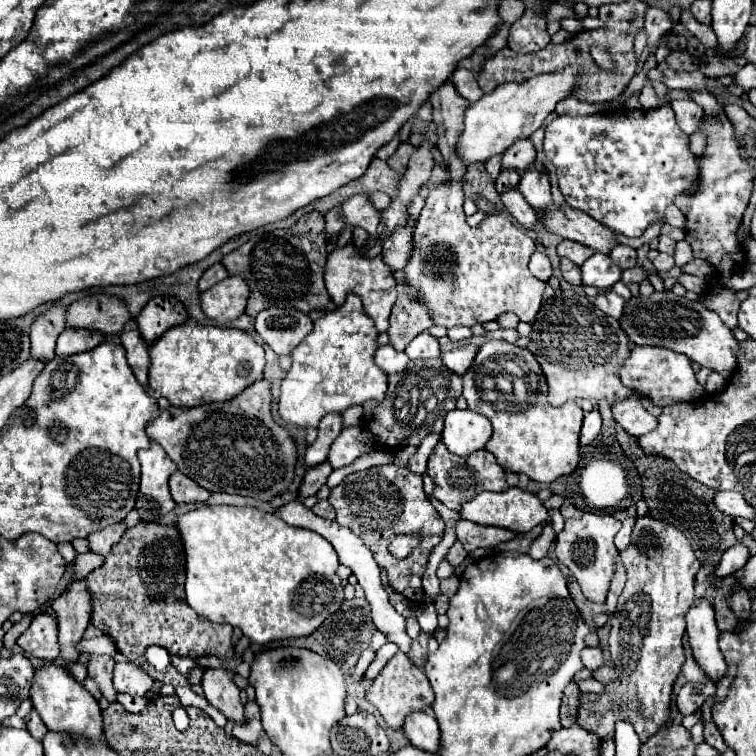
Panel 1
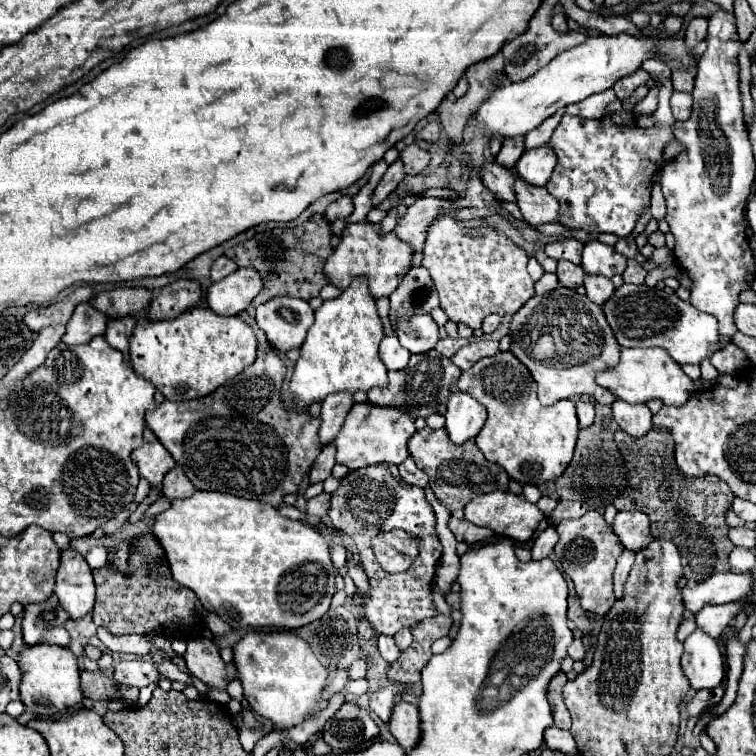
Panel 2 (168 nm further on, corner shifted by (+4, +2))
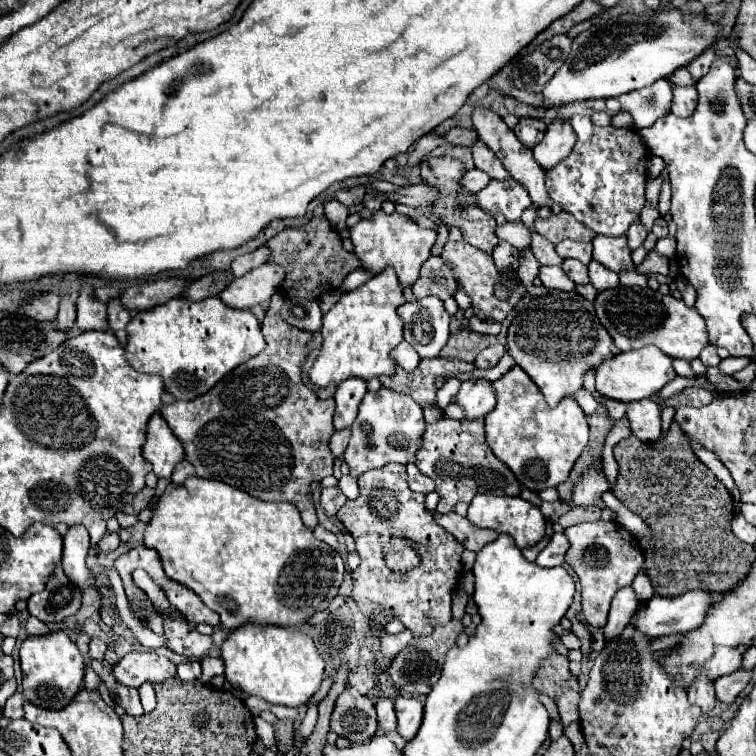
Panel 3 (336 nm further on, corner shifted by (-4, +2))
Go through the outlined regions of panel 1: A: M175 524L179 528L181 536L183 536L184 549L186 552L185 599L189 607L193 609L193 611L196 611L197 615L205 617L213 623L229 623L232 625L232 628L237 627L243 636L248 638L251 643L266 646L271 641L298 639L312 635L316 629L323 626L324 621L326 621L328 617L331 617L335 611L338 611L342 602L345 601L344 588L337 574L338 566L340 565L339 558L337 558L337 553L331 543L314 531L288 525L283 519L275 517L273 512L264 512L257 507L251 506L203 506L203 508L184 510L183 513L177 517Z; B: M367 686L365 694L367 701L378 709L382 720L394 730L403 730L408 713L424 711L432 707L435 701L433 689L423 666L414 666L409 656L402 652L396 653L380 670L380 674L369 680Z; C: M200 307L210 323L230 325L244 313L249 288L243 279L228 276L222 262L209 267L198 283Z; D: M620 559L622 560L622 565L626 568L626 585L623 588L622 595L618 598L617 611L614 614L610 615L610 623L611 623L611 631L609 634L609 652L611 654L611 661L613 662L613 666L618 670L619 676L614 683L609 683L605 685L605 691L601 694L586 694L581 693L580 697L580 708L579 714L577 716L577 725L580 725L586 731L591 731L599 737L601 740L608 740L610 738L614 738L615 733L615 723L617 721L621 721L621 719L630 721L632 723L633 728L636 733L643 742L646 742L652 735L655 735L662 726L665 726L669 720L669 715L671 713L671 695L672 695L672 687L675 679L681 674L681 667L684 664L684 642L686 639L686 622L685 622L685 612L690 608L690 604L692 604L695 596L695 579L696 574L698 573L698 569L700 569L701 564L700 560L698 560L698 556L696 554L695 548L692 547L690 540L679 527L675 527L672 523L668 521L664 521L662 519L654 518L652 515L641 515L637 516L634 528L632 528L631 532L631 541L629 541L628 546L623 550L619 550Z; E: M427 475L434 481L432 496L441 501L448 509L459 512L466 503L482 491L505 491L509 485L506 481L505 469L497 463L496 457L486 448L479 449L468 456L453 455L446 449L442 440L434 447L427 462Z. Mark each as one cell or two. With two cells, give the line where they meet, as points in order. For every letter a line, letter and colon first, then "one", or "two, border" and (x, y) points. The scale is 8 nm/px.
A: one
B: one
C: two, border (229, 276), (216, 282), (200, 294)
D: one
E: one

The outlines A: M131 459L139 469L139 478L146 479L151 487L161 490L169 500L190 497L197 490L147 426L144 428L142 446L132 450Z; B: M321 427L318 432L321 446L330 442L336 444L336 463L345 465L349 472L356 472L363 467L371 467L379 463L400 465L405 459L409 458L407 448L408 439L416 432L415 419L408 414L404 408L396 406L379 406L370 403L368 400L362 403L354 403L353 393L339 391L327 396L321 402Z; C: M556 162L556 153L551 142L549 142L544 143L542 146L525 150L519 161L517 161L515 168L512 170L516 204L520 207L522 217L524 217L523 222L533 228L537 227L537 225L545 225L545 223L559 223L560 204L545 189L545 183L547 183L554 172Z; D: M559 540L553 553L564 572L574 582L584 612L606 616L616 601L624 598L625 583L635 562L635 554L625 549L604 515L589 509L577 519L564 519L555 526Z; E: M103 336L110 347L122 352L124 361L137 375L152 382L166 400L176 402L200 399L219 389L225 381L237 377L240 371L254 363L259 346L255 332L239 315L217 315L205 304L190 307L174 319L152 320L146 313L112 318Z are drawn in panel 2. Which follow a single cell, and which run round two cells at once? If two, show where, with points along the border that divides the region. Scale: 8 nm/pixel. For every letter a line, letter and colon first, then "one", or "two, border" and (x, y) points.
A: two, border (177, 464), (163, 477), (161, 489)
B: two, border (354, 403), (345, 416), (334, 441)
C: two, border (513, 170), (528, 182), (544, 186)
D: two, border (624, 548), (619, 555), (612, 575), (612, 591), (617, 599)
E: two, border (137, 316), (128, 340), (129, 363), (131, 365)

